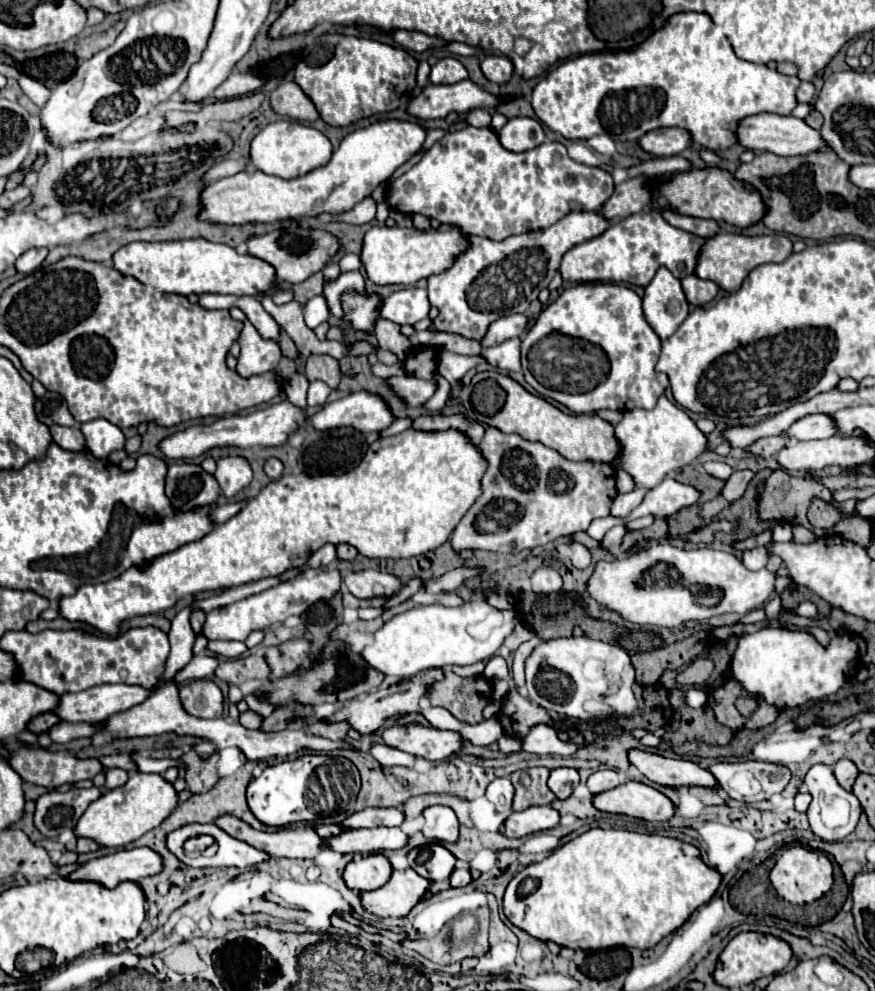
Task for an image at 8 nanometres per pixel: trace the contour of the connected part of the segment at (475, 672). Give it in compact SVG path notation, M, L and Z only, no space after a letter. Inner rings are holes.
M476 662L472 666L454 666L452 668L458 676L480 676L484 670L484 662Z

